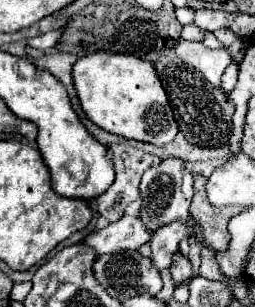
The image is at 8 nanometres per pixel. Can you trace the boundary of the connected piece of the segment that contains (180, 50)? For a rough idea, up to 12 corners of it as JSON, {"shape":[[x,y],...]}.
{"shape":[[180,41],[176,57],[202,73],[214,89],[232,63],[226,47],[208,49],[200,41]]}

